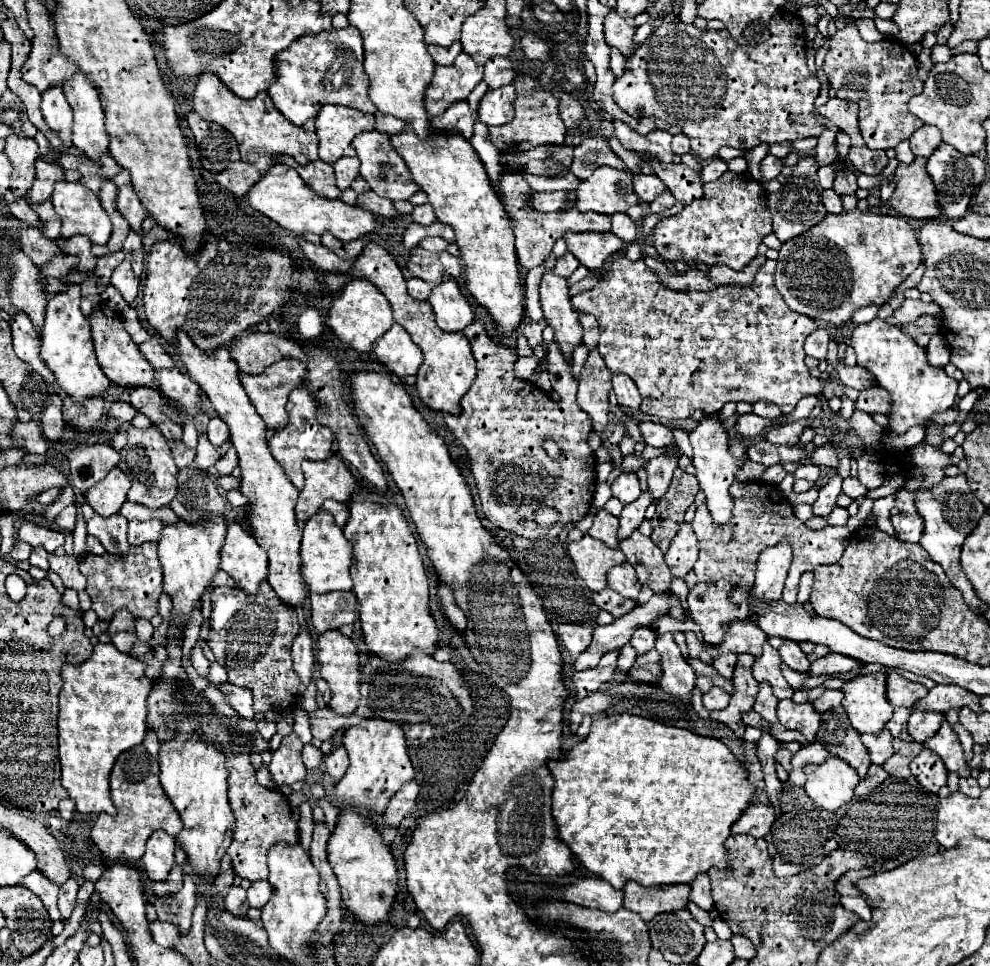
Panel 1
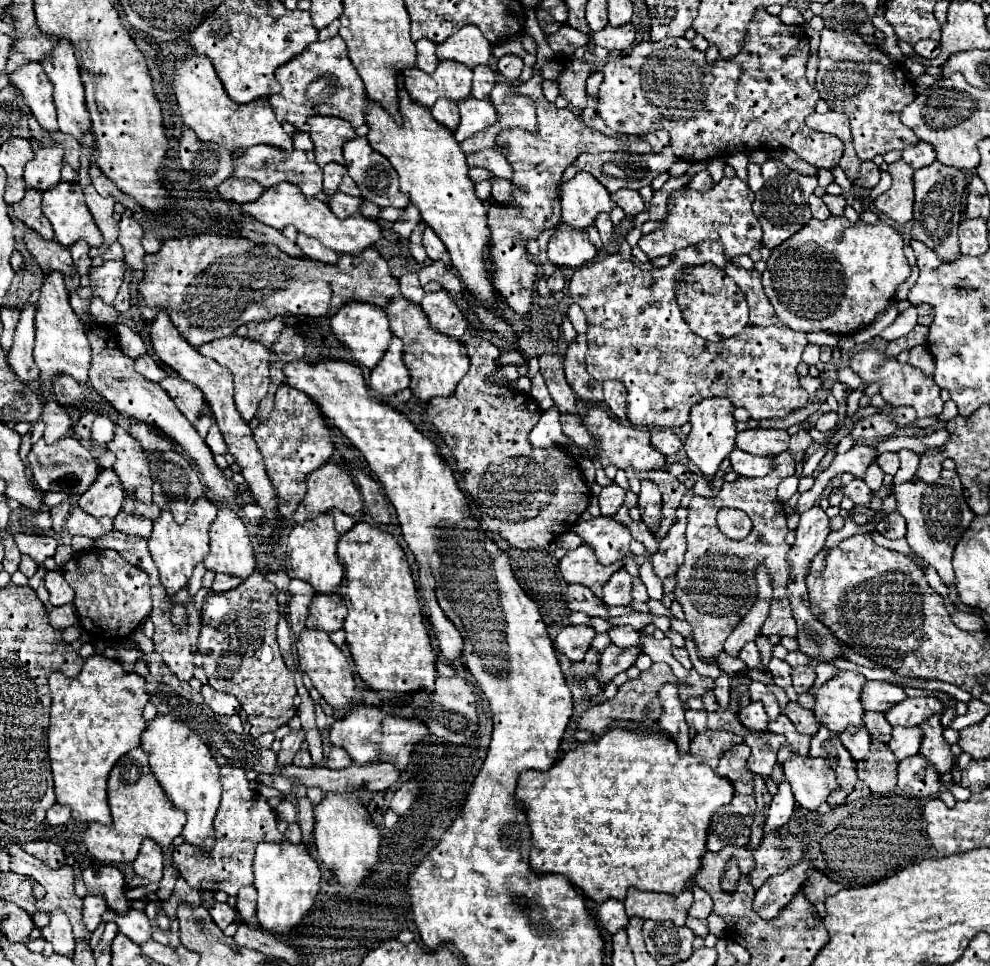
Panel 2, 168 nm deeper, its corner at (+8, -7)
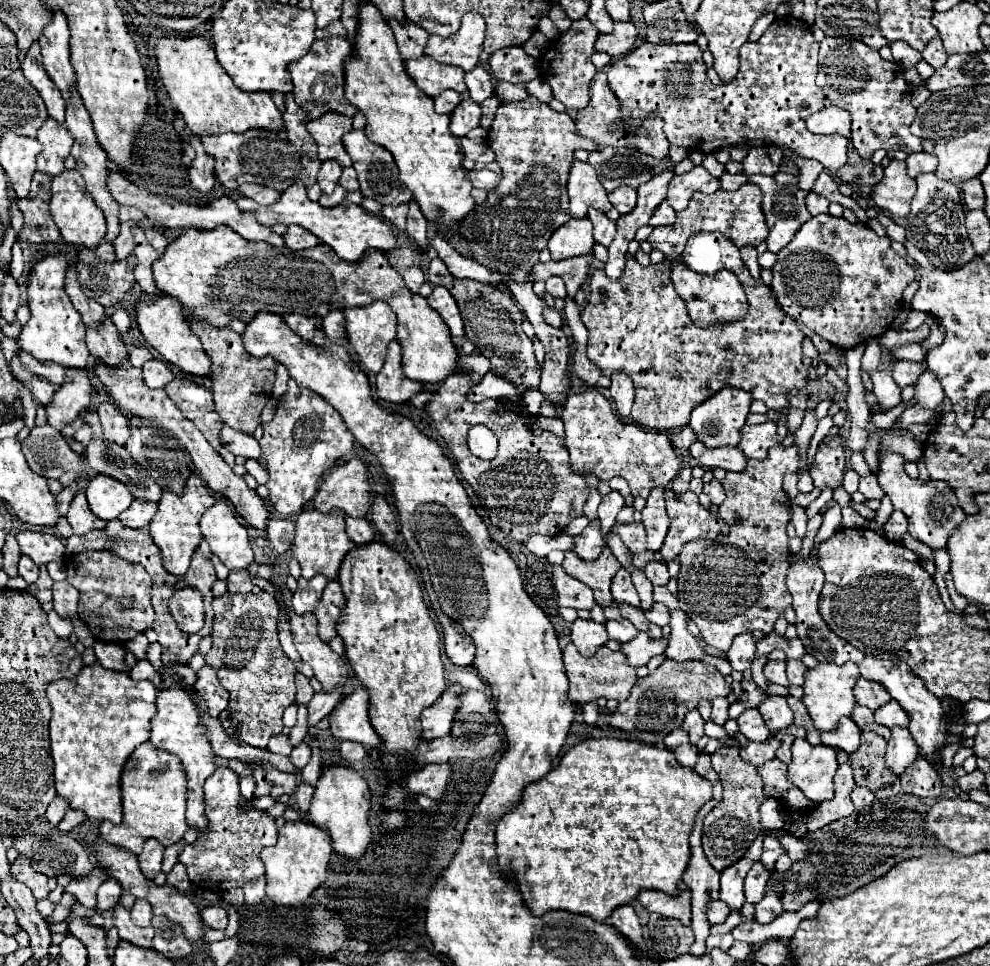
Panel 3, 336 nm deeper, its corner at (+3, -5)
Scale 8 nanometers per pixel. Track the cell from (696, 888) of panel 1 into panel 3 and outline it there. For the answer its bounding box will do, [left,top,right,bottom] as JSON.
[707,900,731,924]

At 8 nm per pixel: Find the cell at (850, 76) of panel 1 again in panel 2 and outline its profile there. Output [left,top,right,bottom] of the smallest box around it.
[816,30,918,160]

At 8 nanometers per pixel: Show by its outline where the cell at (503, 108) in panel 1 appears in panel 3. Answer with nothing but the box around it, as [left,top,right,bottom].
[449,98,481,138]

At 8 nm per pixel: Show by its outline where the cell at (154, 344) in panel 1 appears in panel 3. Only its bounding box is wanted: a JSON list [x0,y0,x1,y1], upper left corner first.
[141,360,175,390]

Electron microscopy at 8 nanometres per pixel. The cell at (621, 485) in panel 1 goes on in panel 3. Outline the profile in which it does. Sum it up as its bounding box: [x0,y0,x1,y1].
[599,490,623,536]

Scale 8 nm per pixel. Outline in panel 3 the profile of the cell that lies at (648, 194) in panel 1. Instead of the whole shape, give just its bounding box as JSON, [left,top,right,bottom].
[609,186,637,214]

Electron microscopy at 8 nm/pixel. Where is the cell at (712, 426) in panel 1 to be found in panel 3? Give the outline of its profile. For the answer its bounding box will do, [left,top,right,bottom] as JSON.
[689,386,753,446]

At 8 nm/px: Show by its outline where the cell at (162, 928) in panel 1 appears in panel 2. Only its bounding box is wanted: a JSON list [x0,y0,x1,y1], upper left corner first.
[102,908,152,944]

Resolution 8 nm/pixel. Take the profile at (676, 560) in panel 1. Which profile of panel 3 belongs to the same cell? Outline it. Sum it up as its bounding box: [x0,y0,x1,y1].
[661,488,729,562]

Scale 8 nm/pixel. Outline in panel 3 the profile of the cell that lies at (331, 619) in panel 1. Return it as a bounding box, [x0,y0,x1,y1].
[315,580,345,642]

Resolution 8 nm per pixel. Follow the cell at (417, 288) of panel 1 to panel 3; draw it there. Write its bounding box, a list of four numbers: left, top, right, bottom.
[403,266,425,292]

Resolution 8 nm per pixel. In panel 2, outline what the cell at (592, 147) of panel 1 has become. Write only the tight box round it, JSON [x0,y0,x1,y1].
[574,144,678,192]

